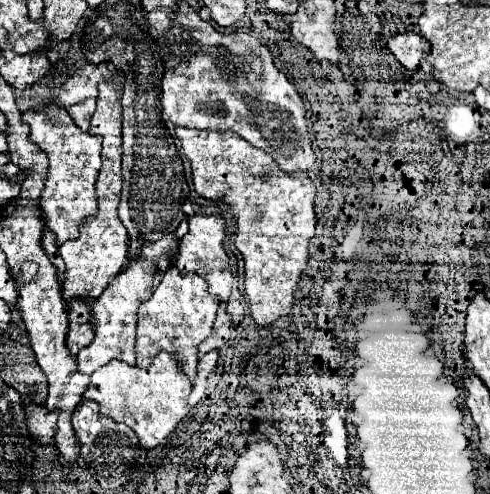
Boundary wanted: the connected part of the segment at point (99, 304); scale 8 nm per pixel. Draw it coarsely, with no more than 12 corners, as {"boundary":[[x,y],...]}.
{"boundary":[[178,240],[144,242],[94,300],[94,340],[78,352],[92,374],[134,364],[134,322],[172,264]]}

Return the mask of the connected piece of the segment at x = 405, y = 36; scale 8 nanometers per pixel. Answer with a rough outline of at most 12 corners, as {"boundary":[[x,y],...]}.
{"boundary":[[416,32],[388,40],[406,70],[428,56],[430,42]]}

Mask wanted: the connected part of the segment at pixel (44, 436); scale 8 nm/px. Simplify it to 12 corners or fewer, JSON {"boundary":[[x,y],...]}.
{"boundary":[[26,406],[28,430],[42,446],[52,444],[58,410]]}

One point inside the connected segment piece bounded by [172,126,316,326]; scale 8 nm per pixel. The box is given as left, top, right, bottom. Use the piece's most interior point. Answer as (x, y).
(274, 211)

